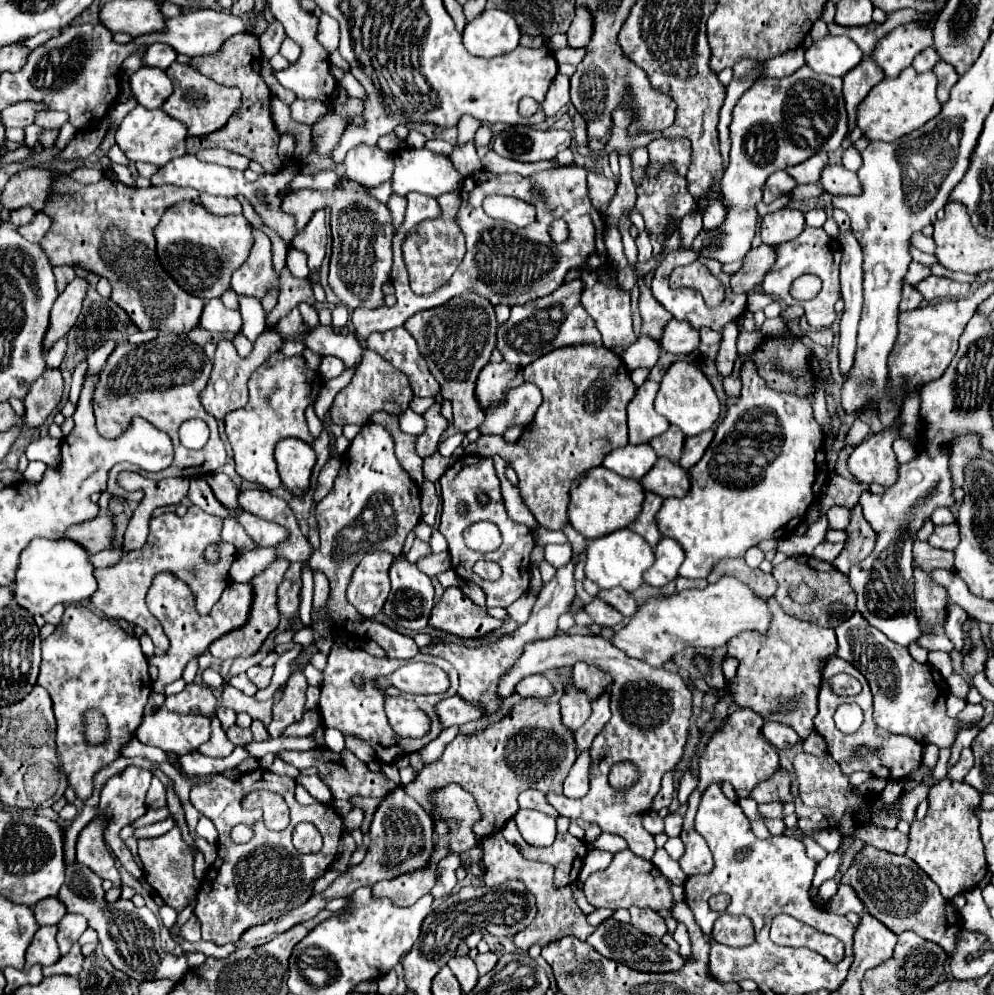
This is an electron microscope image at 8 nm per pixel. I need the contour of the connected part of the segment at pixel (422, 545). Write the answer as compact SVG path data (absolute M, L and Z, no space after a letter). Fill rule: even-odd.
M415 539L410 552L406 555L408 561L415 563L421 556L425 557L432 553L429 543Z

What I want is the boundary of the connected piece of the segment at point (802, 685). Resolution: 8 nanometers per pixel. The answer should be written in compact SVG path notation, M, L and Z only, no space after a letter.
M774 597L766 603L772 613L768 631L742 631L728 643L728 655L740 659L738 673L732 679L732 695L736 705L754 709L764 721L782 721L794 727L804 739L814 731L812 719L818 713L816 693L820 685L820 665L824 657L836 653L836 635L834 629L786 615Z

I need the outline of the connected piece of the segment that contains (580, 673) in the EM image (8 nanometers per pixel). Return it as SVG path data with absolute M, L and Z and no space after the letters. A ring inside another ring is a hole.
M576 663L574 665L574 681L576 681L576 687L586 691L590 699L596 699L612 683L612 677L594 665Z

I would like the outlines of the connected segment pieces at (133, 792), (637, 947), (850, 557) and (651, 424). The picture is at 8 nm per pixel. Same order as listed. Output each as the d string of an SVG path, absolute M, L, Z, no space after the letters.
M134 765L126 767L123 771L114 775L114 777L110 777L104 783L104 786L100 789L100 803L98 803L98 809L96 809L96 815L102 815L102 817L108 819L106 829L104 829L104 839L108 839L108 845L114 851L114 855L120 859L120 863L126 867L126 871L132 873L136 879L142 877L142 869L134 863L130 851L126 849L124 841L120 841L118 833L120 833L122 827L130 825L134 819L138 819L138 817L142 817L146 813L144 795L146 795L146 791L148 791L151 784L152 776L153 774L149 770Z
M608 917L606 921L602 921L592 935L588 935L586 939L598 953L602 953L604 957L618 961L622 965L634 967L638 971L648 971L648 973L668 973L668 971L678 971L684 965L684 959L674 953L670 947L666 947L660 939L648 937L646 933L642 933L640 929L632 927L630 923L622 923L616 921L614 917Z
M852 507L852 519L850 519L850 525L846 527L846 533L848 533L846 545L832 563L844 575L848 575L850 565L854 565L856 561L862 561L872 553L878 539L878 533L868 525L868 521L864 521L860 507Z
M646 381L638 387L634 399L628 405L628 429L630 429L630 443L648 443L652 437L664 433L670 423L666 417L654 411L654 399L658 393L656 381Z

